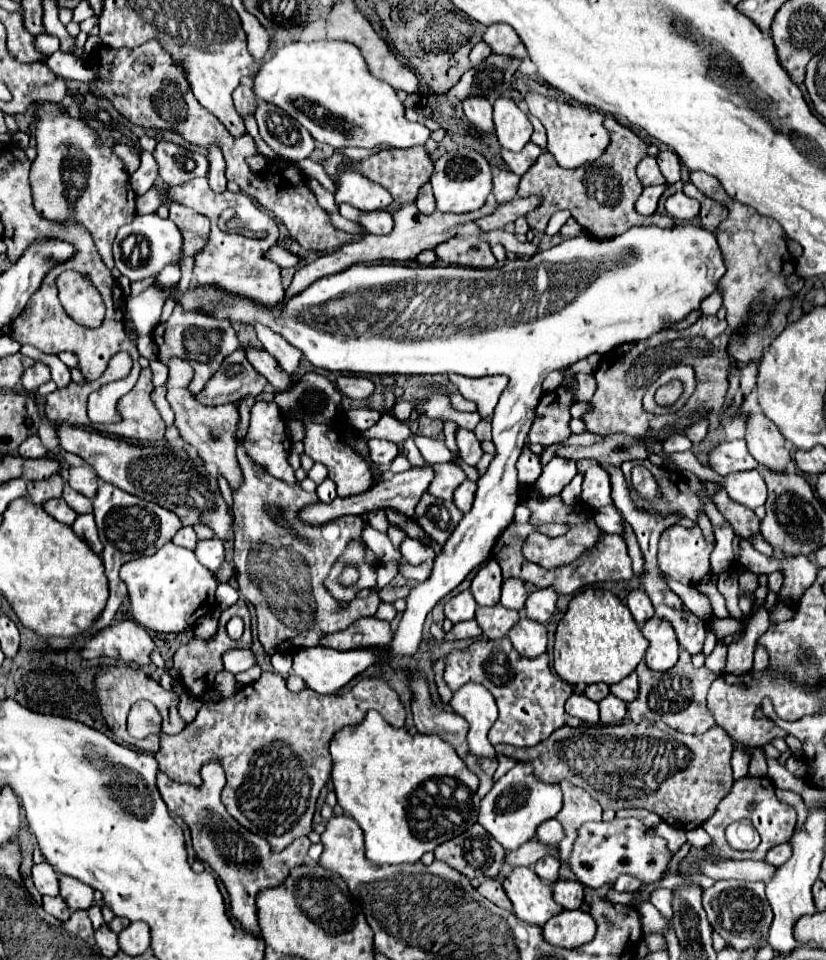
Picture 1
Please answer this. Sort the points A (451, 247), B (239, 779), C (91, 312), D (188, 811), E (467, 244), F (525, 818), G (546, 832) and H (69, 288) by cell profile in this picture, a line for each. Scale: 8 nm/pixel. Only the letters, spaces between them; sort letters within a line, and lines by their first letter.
A E
B
C H
D
F
G

